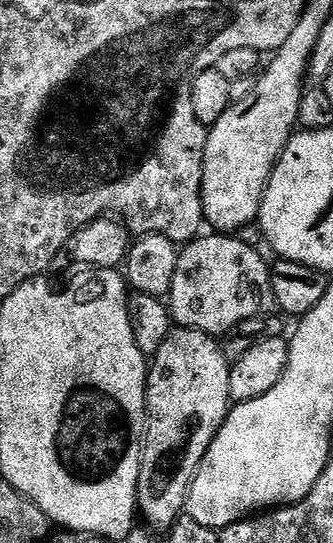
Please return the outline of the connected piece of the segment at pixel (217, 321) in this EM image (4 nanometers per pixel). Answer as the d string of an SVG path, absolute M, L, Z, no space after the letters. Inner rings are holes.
M225 232L210 235L210 238L198 236L180 247L167 305L180 329L222 336L228 330L236 331L243 320L274 309L271 266L268 261L265 263L256 245Z

